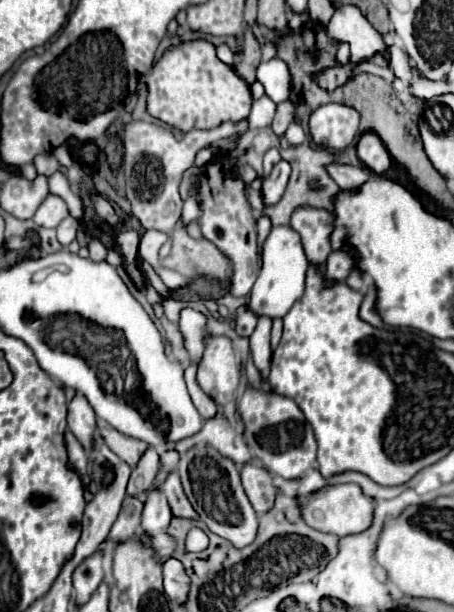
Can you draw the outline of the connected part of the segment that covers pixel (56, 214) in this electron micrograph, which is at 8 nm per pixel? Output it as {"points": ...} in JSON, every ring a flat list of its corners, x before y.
{"points":[[49,194,49,196,45,198,45,202,39,206,37,214,33,216,33,222,39,224,39,226,43,226,43,228,57,228,59,222,61,222,63,218,67,218,67,216,69,216,67,204,65,204,61,198]]}

